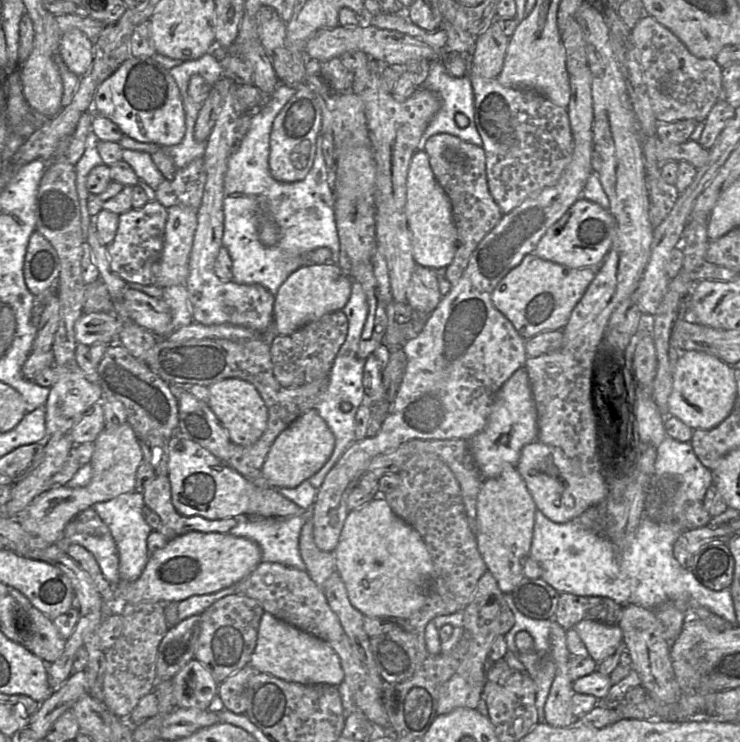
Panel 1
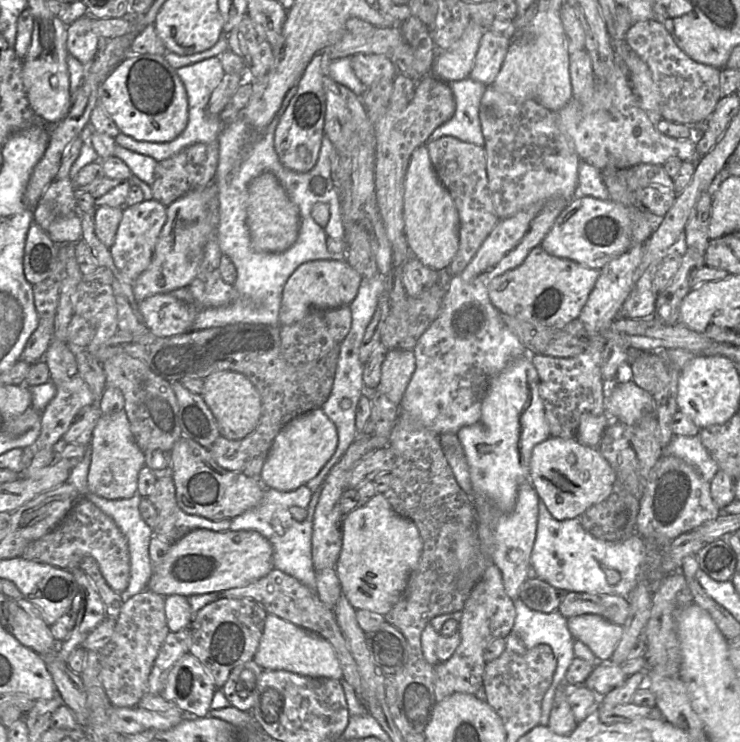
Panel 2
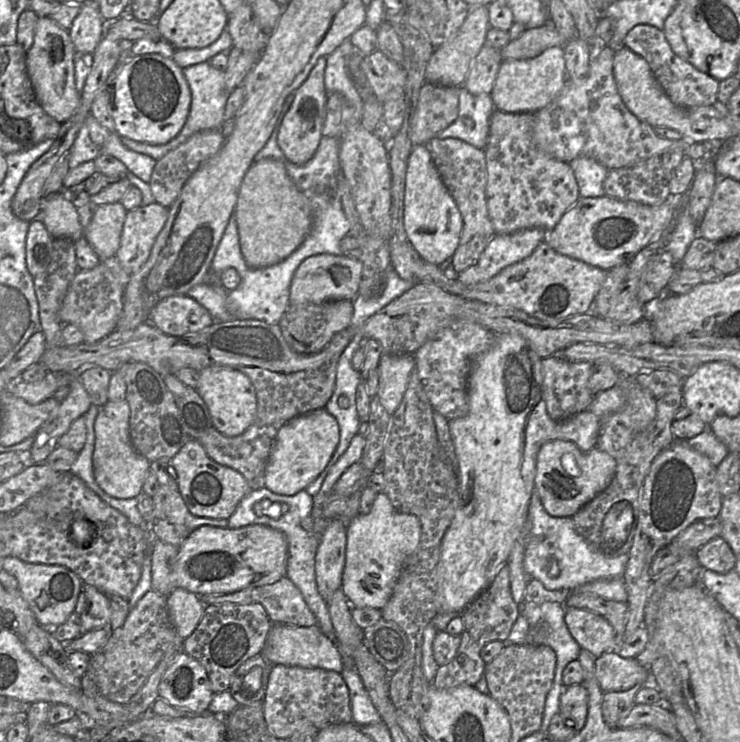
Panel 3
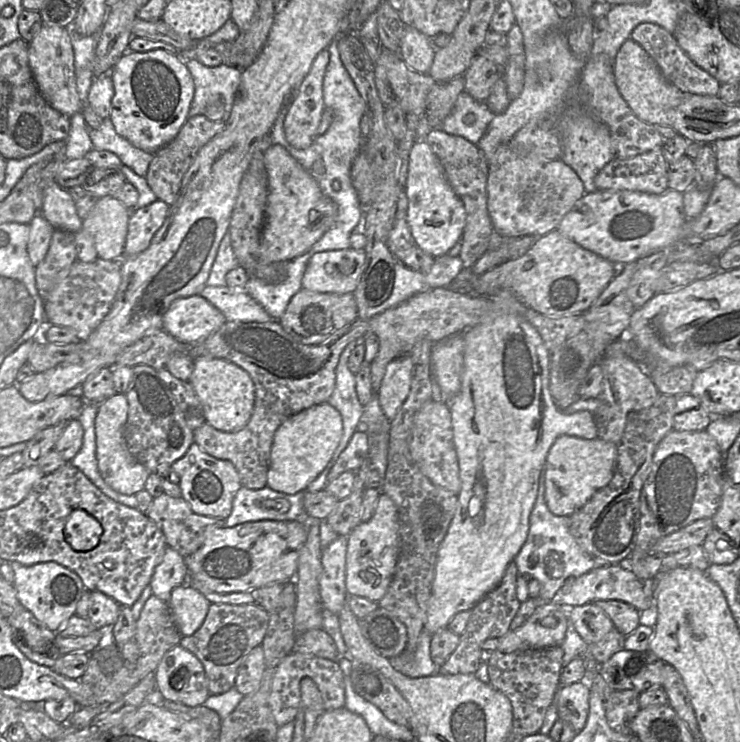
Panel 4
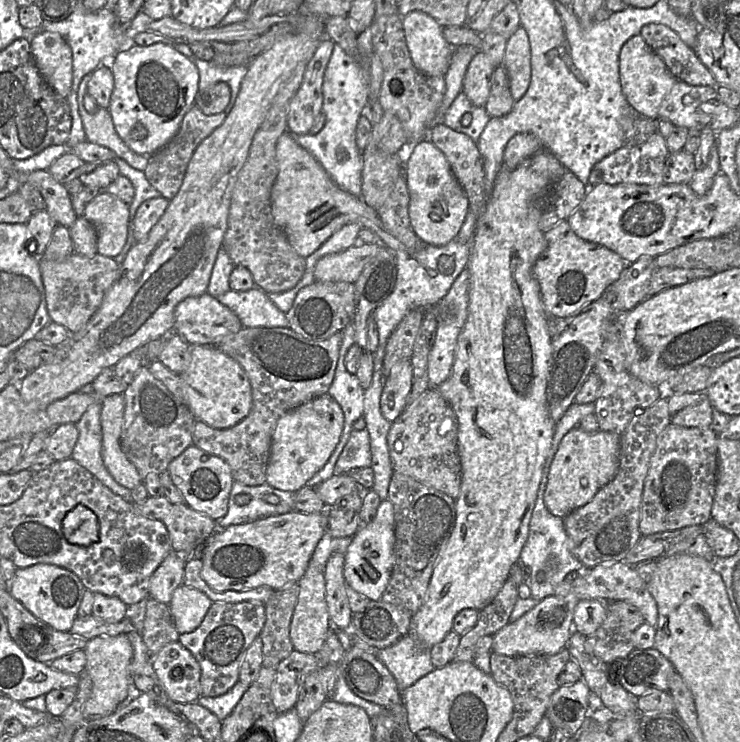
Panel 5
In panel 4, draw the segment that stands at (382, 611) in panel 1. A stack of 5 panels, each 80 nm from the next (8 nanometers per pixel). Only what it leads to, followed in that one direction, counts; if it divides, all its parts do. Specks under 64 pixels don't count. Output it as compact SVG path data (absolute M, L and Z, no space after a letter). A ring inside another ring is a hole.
M381 493L372 518L367 522L360 522L347 536L345 586L348 596L360 596L378 603L390 586L398 555L397 508L386 494Z

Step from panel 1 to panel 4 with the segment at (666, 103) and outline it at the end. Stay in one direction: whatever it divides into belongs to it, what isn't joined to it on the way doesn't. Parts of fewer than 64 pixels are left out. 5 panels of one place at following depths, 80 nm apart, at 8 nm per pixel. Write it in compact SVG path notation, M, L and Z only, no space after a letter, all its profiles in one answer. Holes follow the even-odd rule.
M640 23L633 29L630 38L651 56L665 79L681 91L697 95L717 96L721 83L697 66L666 29L654 23Z

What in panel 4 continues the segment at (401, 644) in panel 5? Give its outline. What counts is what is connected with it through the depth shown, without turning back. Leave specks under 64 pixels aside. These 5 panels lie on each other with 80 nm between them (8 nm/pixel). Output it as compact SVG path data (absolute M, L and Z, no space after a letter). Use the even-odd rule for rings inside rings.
M423 629L414 653L404 650L400 655L388 659L393 669L410 678L431 676L438 671L438 666L430 657L432 634Z

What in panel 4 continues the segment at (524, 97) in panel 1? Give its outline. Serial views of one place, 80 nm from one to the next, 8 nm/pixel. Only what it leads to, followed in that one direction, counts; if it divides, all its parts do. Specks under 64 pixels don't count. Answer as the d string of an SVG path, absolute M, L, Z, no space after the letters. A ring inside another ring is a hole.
M502 144L488 163L487 212L493 231L504 237L541 237L557 229L563 217L585 194L583 184L576 173L563 161L536 161L516 154L509 144Z

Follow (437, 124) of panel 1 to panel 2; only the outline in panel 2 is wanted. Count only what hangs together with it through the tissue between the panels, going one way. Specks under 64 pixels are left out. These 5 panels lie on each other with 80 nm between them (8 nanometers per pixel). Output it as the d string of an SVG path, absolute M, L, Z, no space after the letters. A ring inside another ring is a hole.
M471 77L447 83L454 95L455 114L451 120L434 130L425 145L440 137L452 136L463 142L484 147L485 140L481 130L479 108L486 89L485 85Z

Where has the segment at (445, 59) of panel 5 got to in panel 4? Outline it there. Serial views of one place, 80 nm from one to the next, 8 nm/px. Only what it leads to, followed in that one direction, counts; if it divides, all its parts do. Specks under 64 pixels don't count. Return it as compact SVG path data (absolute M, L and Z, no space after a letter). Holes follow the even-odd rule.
M405 27L400 57L412 70L429 74L435 51L429 37L413 27Z

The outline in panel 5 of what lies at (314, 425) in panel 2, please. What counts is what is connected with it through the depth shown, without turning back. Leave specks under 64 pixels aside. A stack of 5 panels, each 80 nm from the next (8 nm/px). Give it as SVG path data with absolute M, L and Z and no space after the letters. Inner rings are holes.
M328 393L305 402L283 415L272 435L266 483L289 492L296 492L304 487L330 458L340 440L343 425L343 411Z

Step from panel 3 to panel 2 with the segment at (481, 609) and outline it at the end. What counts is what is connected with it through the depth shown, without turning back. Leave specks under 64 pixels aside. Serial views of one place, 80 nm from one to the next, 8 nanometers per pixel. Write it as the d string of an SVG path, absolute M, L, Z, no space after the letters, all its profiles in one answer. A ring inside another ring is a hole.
M490 564L481 579L469 594L459 624L461 642L452 657L435 666L434 692L436 702L456 693L475 695L483 686L483 675L487 662L484 651L488 644L497 638L505 639L513 628L516 610L513 600L506 594L502 573Z

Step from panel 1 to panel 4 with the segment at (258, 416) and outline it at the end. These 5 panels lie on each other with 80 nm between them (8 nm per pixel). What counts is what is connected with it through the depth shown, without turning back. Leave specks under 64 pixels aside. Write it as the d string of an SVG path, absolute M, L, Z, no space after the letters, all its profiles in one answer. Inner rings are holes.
M197 357L188 382L202 403L206 423L215 429L233 432L250 420L255 403L255 385L250 375L238 365L221 358Z

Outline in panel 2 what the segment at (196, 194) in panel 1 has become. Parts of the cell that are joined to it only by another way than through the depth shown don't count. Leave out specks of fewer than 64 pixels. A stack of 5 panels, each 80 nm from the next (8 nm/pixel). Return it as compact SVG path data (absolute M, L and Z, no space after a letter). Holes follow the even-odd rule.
M218 141L195 143L172 157L160 161L154 170L154 182L151 185L153 199L168 207L185 194L214 183L219 163Z

